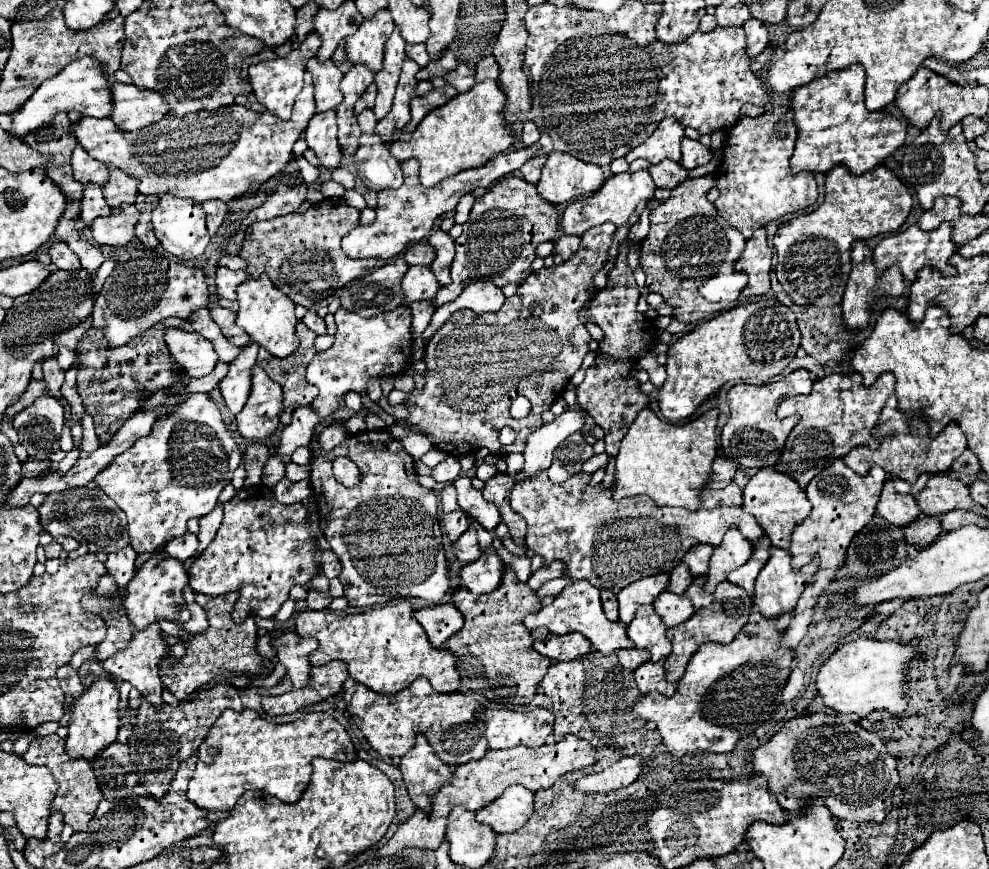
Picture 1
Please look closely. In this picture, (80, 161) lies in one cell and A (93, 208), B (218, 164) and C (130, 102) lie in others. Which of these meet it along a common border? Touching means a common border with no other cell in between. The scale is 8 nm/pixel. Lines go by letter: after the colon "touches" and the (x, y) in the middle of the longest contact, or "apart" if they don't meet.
A: touches (95, 184)
B: touches (92, 156)
C: apart

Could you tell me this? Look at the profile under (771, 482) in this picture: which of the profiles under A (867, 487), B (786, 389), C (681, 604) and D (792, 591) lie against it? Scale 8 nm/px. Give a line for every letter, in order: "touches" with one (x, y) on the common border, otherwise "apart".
A: touches (803, 519)
B: touches (764, 468)
C: apart
D: touches (780, 548)

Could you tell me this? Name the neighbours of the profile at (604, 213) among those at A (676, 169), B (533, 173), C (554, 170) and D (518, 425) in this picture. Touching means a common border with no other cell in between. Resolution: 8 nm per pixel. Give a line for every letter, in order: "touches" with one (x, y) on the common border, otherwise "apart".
A: touches (651, 176)
B: apart
C: touches (586, 195)
D: touches (601, 224)

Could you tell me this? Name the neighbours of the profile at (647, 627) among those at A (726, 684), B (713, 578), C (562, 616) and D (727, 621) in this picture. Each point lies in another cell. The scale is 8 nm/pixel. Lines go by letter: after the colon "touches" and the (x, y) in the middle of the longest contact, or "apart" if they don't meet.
A: apart
B: apart
C: touches (629, 637)
D: touches (669, 642)

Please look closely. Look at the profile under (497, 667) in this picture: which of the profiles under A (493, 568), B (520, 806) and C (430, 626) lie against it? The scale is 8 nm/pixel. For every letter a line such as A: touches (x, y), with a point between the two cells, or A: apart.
A: touches (488, 592)
B: apart
C: touches (463, 620)

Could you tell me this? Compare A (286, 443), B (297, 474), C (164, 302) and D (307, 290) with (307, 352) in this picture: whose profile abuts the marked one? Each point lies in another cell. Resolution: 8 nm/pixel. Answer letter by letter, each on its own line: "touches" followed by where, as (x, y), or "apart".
A: touches (301, 405)
B: apart
C: apart
D: apart

